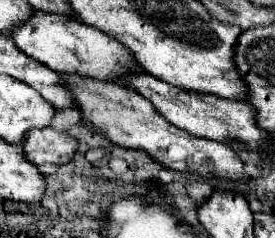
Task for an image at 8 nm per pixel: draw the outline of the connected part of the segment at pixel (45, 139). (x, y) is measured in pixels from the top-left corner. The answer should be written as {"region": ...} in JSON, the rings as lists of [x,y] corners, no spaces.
{"region":[[[44,127],[44,129],[30,129],[22,147],[26,157],[30,157],[34,165],[44,165],[44,163],[64,165],[74,159],[78,151],[78,139],[74,139],[64,131]]]}

